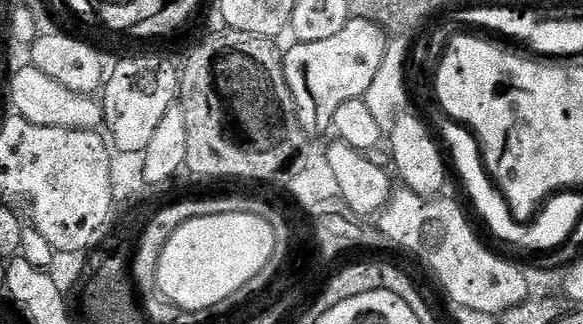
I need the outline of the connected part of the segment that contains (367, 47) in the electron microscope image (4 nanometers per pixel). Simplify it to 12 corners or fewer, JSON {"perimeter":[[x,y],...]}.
{"perimeter":[[352,18],[283,52],[309,138],[364,99],[388,33]]}

